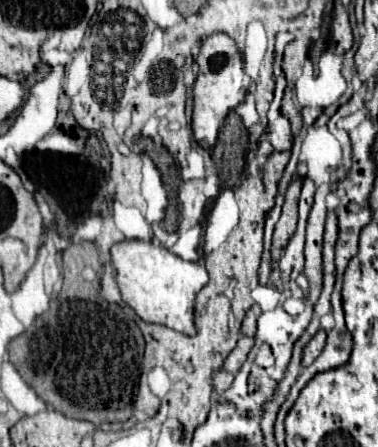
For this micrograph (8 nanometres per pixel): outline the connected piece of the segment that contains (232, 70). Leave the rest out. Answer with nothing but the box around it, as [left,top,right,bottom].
[193,34,251,146]

